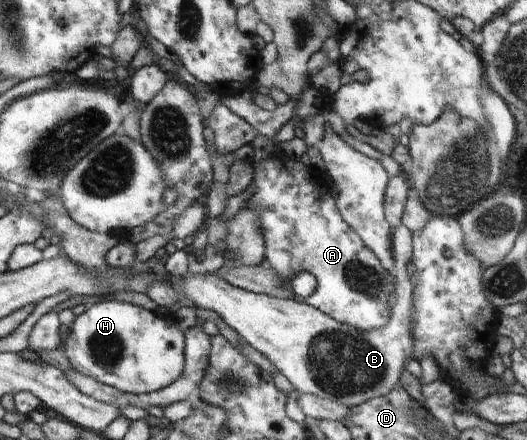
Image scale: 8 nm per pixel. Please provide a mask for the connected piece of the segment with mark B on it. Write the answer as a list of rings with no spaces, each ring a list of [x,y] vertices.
[[[402,223],[398,224],[391,232],[391,250],[393,251],[394,258],[394,279],[397,280],[397,293],[395,294],[394,300],[394,317],[390,320],[383,328],[378,328],[377,330],[370,330],[369,332],[364,330],[359,330],[358,328],[352,327],[350,324],[345,324],[335,320],[333,316],[326,315],[325,312],[320,311],[318,308],[307,304],[301,299],[291,300],[286,297],[274,297],[266,294],[257,294],[254,292],[246,291],[245,289],[236,287],[234,284],[231,284],[228,280],[220,277],[216,274],[201,274],[201,273],[190,273],[190,275],[181,283],[181,291],[185,296],[187,296],[197,308],[202,307],[202,309],[210,309],[210,311],[214,311],[216,315],[219,315],[234,331],[237,331],[244,339],[248,345],[254,347],[262,353],[262,355],[266,355],[266,357],[278,368],[278,371],[290,381],[293,385],[294,390],[298,390],[300,394],[308,394],[315,395],[321,397],[322,399],[329,399],[330,401],[337,401],[341,404],[346,404],[348,407],[353,408],[354,406],[363,404],[365,401],[377,398],[384,397],[388,394],[392,393],[393,388],[399,385],[399,379],[402,375],[402,372],[405,370],[406,363],[410,361],[410,359],[414,359],[415,355],[415,337],[411,334],[413,331],[413,283],[411,282],[411,278],[408,276],[408,264],[411,262],[411,257],[413,254],[413,239],[412,239],[411,231]]]

